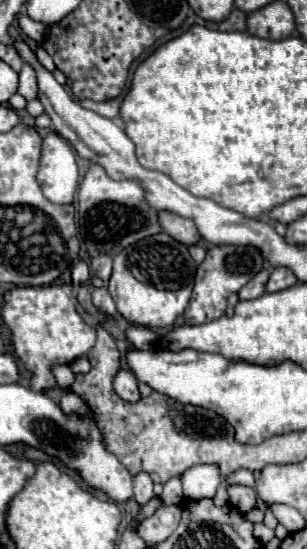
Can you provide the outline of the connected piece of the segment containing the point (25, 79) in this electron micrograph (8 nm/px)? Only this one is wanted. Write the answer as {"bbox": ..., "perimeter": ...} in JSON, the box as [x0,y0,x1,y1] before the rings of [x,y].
{"bbox":[18,64,38,100],"perimeter":[[[24,64],[20,70],[20,86],[18,94],[26,100],[34,100],[38,96],[38,82],[36,82],[36,70],[30,64]]]}

